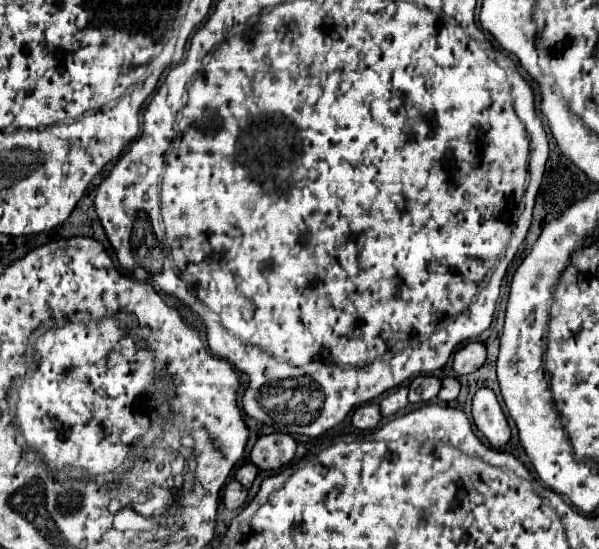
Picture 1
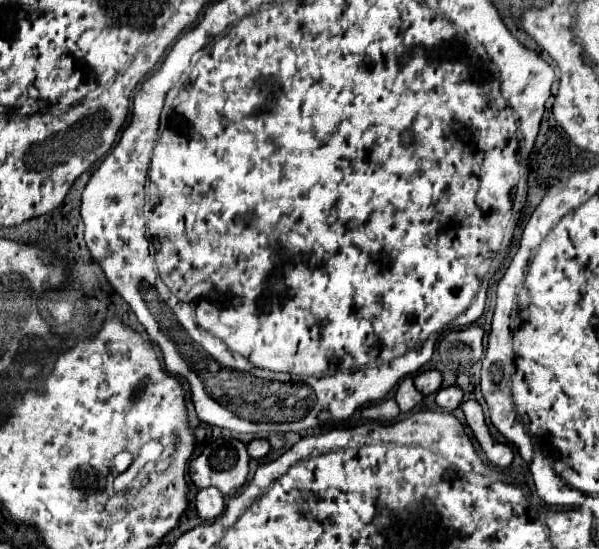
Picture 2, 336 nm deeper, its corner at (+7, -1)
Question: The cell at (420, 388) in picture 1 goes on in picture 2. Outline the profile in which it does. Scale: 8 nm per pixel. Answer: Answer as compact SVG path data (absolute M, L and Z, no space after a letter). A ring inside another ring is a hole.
M425 370L415 376L415 388L425 396L437 392L441 388L441 382L443 382L443 378L441 378L441 372L437 372L437 370Z

